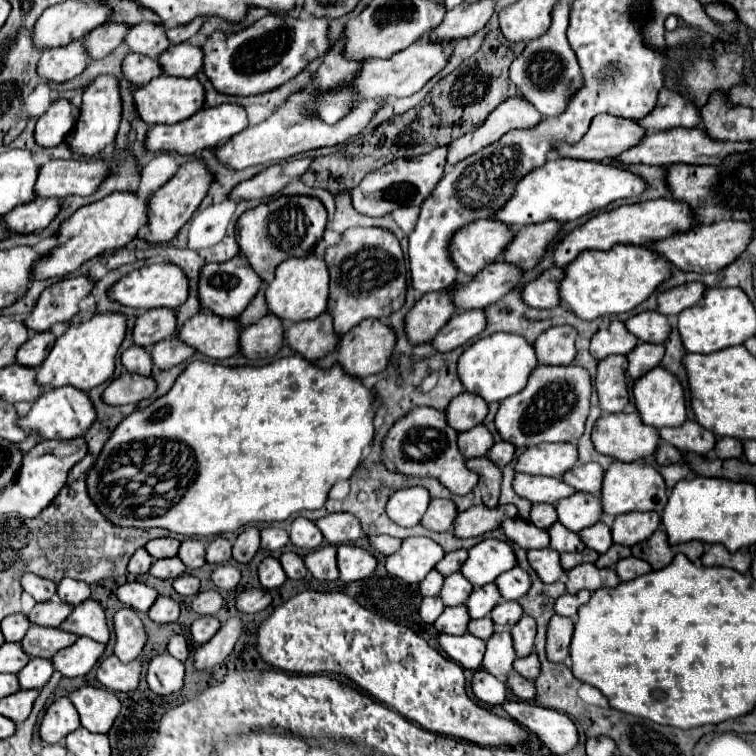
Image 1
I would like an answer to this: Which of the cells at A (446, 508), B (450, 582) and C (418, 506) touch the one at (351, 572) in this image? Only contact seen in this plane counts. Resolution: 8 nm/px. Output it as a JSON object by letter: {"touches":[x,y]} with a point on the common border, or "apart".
{"A":"apart","B":"apart","C":"apart"}

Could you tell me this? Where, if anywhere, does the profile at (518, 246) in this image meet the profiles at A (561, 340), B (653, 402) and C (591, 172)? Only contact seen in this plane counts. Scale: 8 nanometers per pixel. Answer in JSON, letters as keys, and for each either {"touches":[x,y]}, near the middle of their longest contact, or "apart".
{"A":"apart","B":"apart","C":{"touches":[538,223]}}

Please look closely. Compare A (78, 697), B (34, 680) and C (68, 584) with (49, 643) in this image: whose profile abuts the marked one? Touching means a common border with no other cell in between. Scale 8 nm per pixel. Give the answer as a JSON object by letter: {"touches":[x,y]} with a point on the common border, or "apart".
{"A":"apart","B":{"touches":[40,658]},"C":"apart"}

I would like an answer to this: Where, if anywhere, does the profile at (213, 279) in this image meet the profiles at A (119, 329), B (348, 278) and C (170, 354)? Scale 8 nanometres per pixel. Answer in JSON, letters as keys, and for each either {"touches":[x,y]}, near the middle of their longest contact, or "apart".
{"A":"apart","B":"apart","C":"apart"}

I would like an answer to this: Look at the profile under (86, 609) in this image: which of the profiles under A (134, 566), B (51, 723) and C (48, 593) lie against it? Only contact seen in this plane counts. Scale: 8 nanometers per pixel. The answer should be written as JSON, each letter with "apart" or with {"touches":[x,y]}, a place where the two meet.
{"A":"apart","B":"apart","C":"apart"}

